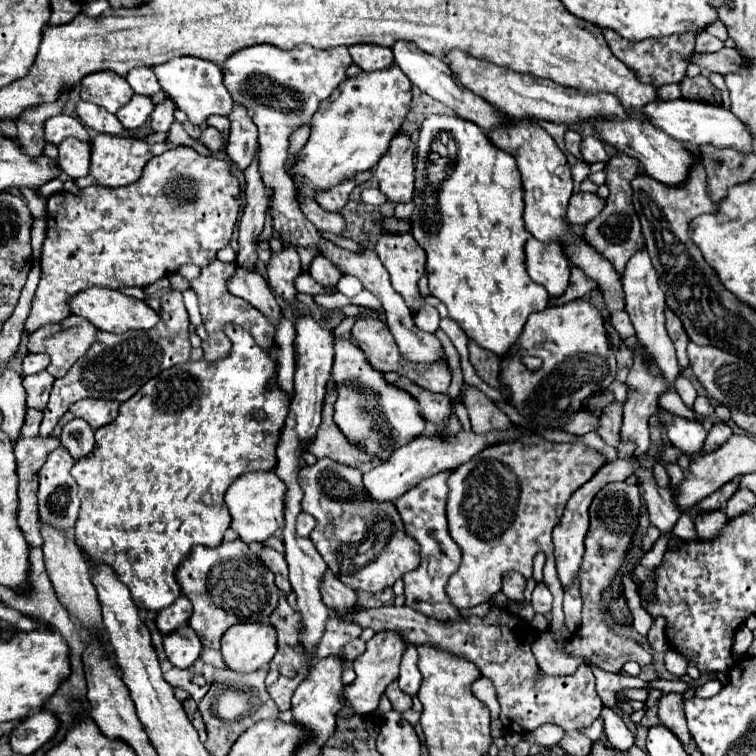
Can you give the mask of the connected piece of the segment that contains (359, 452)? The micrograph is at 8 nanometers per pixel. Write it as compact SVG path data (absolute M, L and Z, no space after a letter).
M329 389L323 401L323 421L311 439L307 451L313 453L315 457L329 457L341 465L353 465L357 463L377 463L379 459L365 453L361 445L353 445L347 437L343 437L341 429L337 429L333 421L333 403L337 401L337 389Z

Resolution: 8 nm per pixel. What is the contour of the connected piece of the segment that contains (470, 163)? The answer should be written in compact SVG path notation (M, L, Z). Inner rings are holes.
M445 113L429 115L423 121L417 149L419 149L417 173L415 173L417 189L413 195L415 209L409 221L411 221L411 235L427 253L425 273L429 275L431 295L447 305L449 317L455 319L465 329L469 339L473 339L483 349L489 349L497 355L505 355L521 335L527 317L531 313L543 311L549 299L547 289L543 289L531 277L527 277L527 271L525 271L523 247L531 235L523 227L525 201L523 201L523 185L521 185L517 163L509 153L497 149L481 127L457 115L445 115ZM441 133L447 133L457 143L457 157L455 157L453 171L439 185L437 193L429 199L423 195L427 157L431 153L431 141L437 139Z

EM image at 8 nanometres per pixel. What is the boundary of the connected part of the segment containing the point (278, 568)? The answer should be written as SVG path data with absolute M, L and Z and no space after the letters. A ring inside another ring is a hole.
M263 545L259 557L261 557L261 561L275 573L275 583L277 583L277 587L279 587L281 591L289 593L289 591L291 591L291 585L289 585L289 579L287 579L287 561L285 561L283 553L277 553L273 547Z

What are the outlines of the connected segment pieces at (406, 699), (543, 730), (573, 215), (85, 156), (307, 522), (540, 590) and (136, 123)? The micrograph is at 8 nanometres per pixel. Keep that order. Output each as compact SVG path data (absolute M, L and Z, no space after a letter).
M393 681L393 683L387 687L385 695L389 697L393 709L397 709L397 711L407 711L407 709L411 709L411 697L405 695L405 693L401 693L397 681Z
M541 725L535 731L525 733L525 739L529 743L541 743L541 745L549 747L549 745L561 741L561 735L565 735L565 733L563 733L563 729L559 725Z
M573 193L567 209L567 221L571 225L587 225L593 217L601 213L605 207L605 199L601 199L597 193Z
M67 137L59 145L59 165L71 177L85 177L89 173L89 159L91 159L91 145L89 141L77 141L75 137Z
M301 511L301 513L297 515L297 525L295 525L295 529L297 529L297 535L299 535L299 537L309 537L309 533L313 531L313 525L315 525L315 517L309 517L309 513Z
M537 583L535 591L533 591L533 601L531 601L535 613L541 613L541 615L549 617L549 613L551 613L551 603L553 603L553 595L551 595L549 589L545 587L545 583Z
M135 95L115 115L119 117L119 121L123 123L125 129L137 129L137 127L141 127L149 119L153 109L155 109L155 103L151 101L151 97L137 97Z

